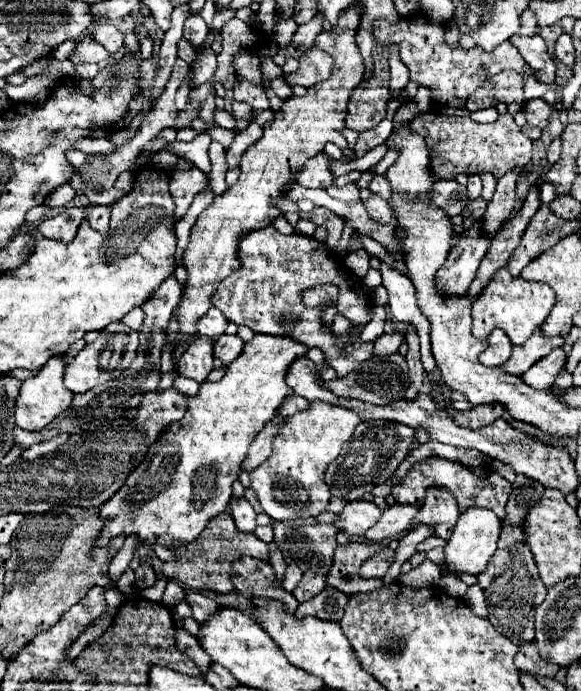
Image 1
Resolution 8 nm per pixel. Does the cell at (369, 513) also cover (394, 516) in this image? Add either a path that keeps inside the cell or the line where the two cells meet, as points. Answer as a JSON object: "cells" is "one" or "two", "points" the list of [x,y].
{"cells":"two","points":[[363,536],[381,518],[382,511]]}

